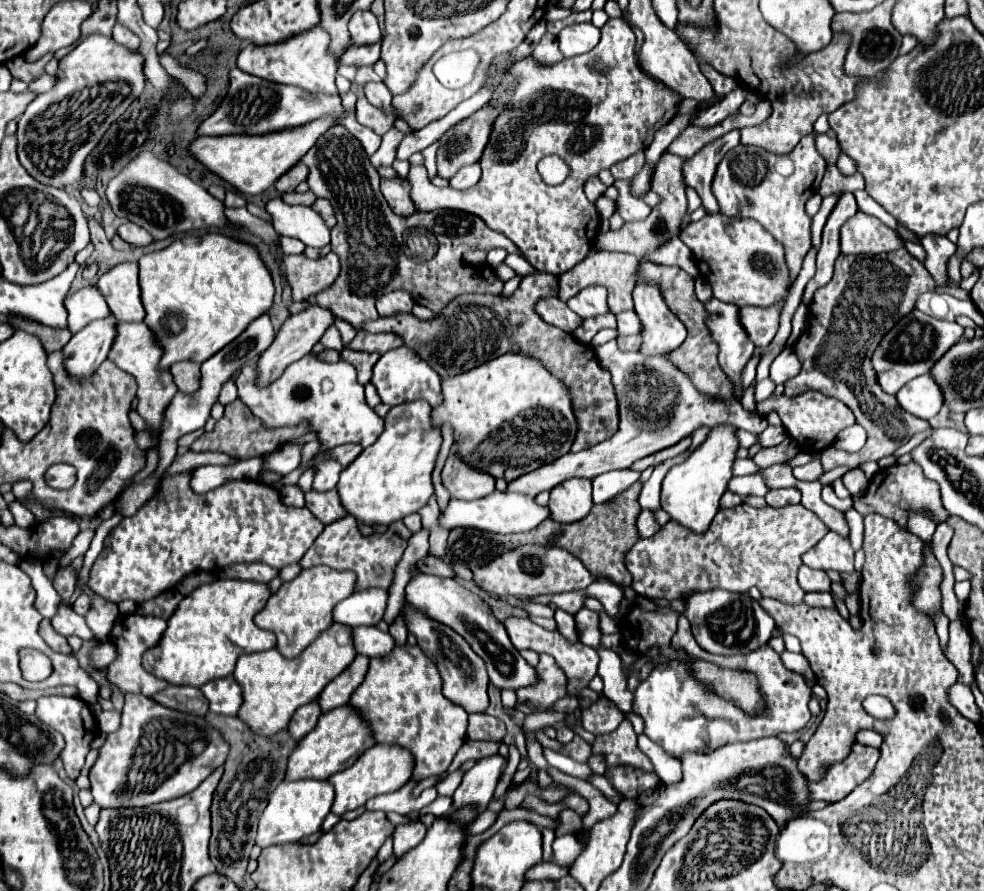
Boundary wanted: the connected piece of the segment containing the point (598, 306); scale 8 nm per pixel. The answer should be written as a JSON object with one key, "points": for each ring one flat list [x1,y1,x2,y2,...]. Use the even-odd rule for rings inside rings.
{"points":[[587,286,577,296,569,298,569,308,585,318,593,318,599,314,607,314,607,289,603,286]]}

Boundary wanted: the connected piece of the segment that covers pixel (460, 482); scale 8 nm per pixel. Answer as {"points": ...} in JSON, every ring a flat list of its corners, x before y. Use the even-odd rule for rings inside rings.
{"points":[[457,444,451,446,449,458,443,468,443,486,451,492,451,498,459,500,477,500,495,490,495,478,479,468,465,464,459,458]]}

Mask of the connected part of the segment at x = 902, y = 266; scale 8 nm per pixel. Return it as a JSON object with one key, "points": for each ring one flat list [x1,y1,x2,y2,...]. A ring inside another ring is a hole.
{"points":[[899,248,875,256,841,256,835,262,831,284,815,292,808,307,808,324,804,331,813,334,801,336,794,345,793,350,802,366,797,376,785,382,784,394,797,396,807,390,817,390,837,398,853,410,859,424,867,430,867,442,859,452,842,452,835,446,823,450,823,470,833,470,837,466,857,468,857,464,865,460,881,460,883,456,893,454,913,434,929,428,927,420,909,414,899,406,895,396,883,392,871,356,889,328,915,308,919,294,933,288,935,280,931,280,927,268,923,268,923,264,905,248]]}

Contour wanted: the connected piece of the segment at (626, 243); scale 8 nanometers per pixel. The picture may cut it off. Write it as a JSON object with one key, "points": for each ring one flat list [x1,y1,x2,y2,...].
{"points":[[667,152,667,156,661,156,657,168,655,168,655,180,651,180,651,190,657,192,663,200,657,208,653,208,653,212,649,214,647,220,643,222,627,222,621,230,613,232,605,232,597,238,595,250,607,250,607,252,631,252,635,256,643,256,643,252,649,252,651,248,657,248,659,244,663,244,663,240,667,240,667,236,671,236,671,232,679,234,679,224,683,222,683,208,687,208,687,198,685,198,685,180,683,180,683,164,687,158,675,156,671,152]]}

